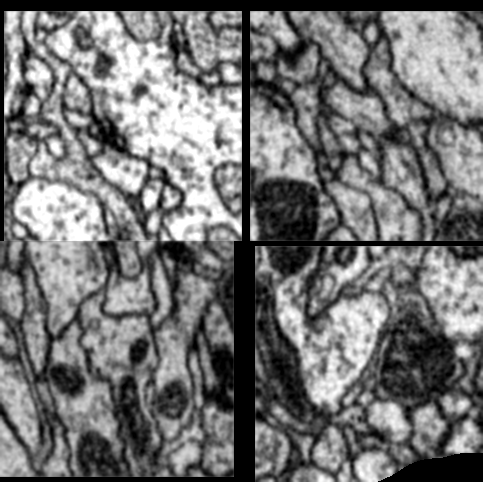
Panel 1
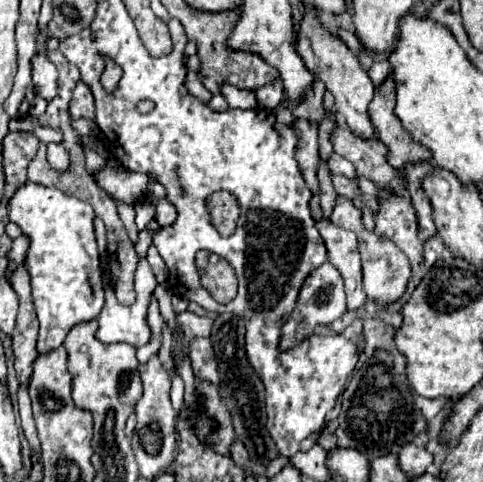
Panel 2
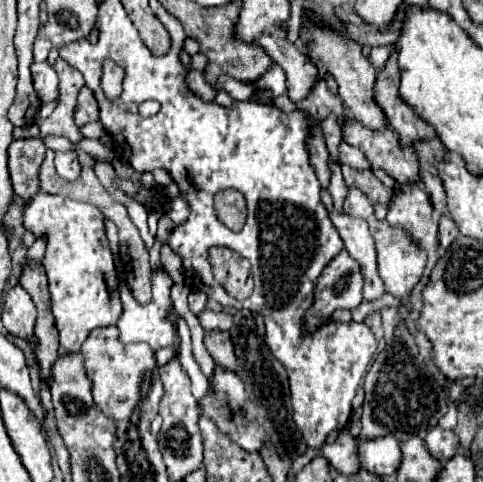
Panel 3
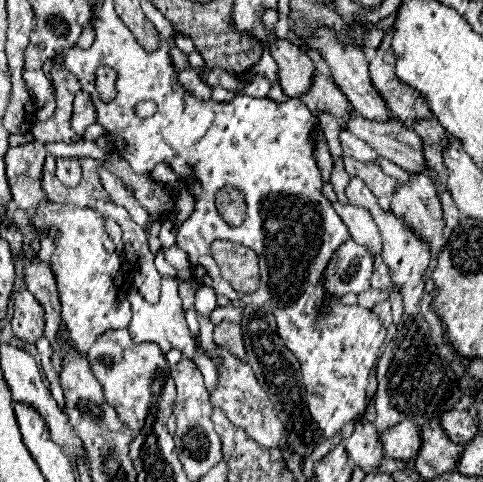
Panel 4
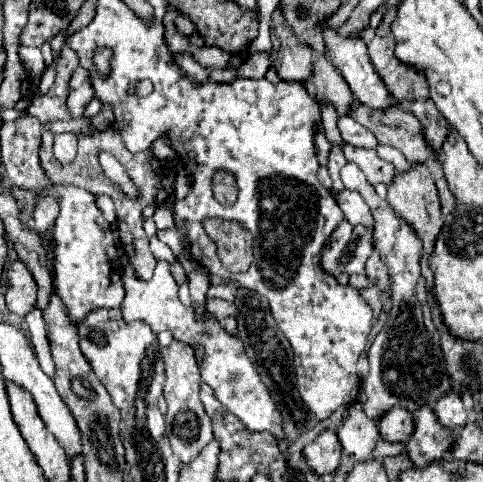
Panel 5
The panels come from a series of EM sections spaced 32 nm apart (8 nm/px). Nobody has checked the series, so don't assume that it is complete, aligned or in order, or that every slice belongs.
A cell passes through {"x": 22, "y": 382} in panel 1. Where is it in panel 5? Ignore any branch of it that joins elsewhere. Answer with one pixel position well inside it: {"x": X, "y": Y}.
{"x": 56, "y": 468}

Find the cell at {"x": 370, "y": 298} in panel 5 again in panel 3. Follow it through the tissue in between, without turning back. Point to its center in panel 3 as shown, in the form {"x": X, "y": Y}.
{"x": 374, "y": 323}

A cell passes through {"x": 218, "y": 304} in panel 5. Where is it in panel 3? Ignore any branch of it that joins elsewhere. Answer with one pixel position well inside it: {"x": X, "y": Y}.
{"x": 219, "y": 344}

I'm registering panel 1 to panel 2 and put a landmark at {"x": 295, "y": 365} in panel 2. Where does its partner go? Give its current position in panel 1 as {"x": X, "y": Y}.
{"x": 327, "y": 325}

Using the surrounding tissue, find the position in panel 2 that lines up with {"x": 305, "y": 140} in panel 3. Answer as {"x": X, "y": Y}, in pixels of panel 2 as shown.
{"x": 298, "y": 150}

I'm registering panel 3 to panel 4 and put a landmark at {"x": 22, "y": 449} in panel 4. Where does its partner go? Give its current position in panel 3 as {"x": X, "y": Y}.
{"x": 5, "y": 441}

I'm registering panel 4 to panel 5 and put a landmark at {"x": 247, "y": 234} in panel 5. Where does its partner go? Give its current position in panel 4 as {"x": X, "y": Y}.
{"x": 253, "y": 253}

